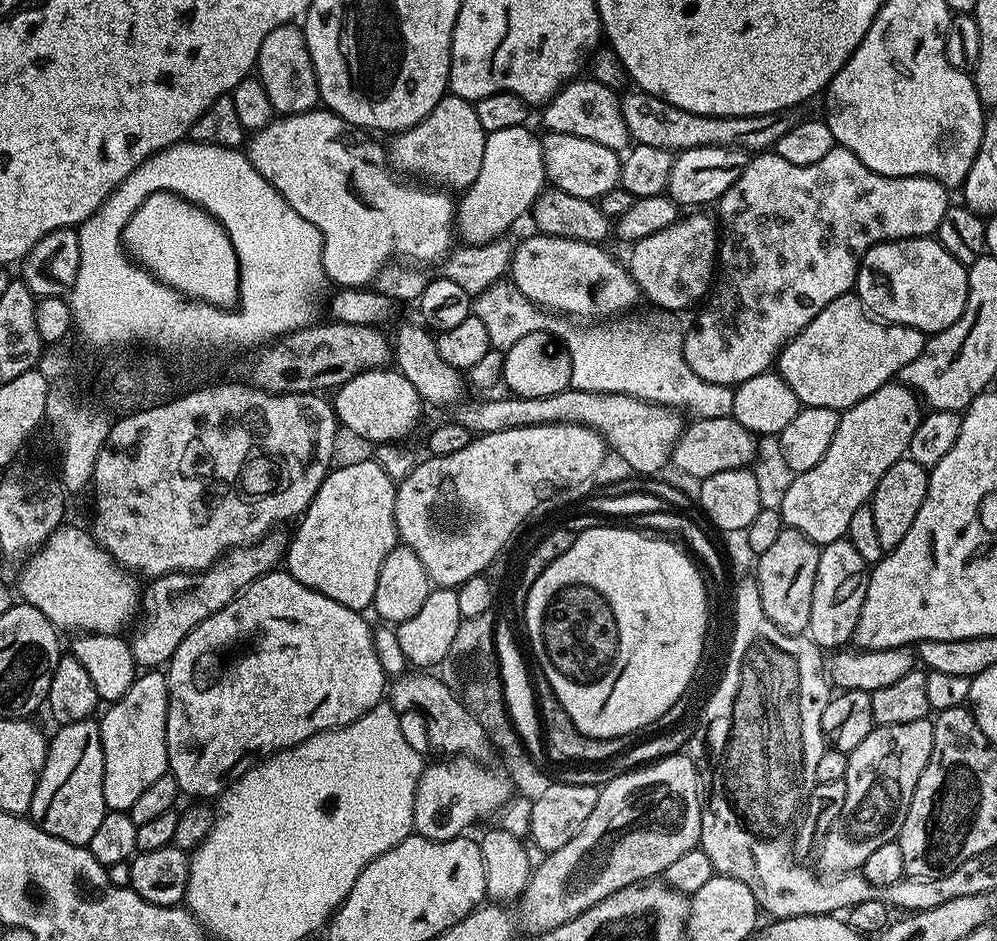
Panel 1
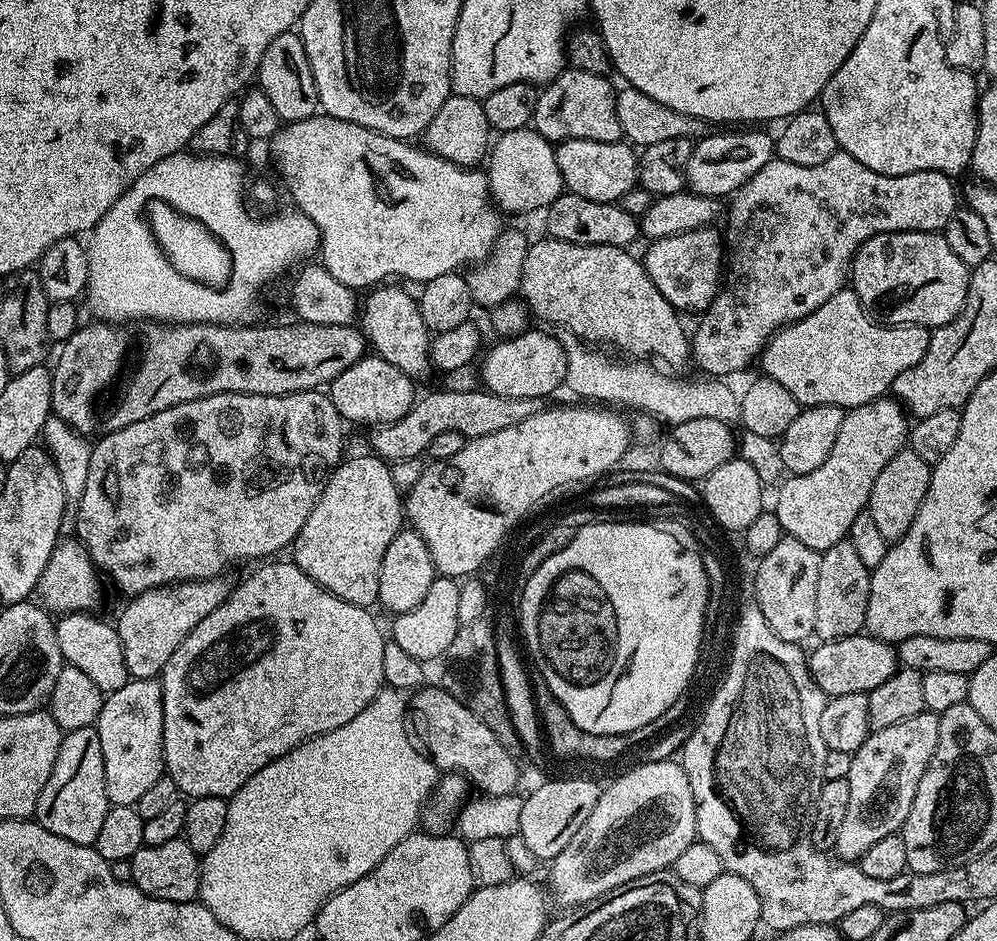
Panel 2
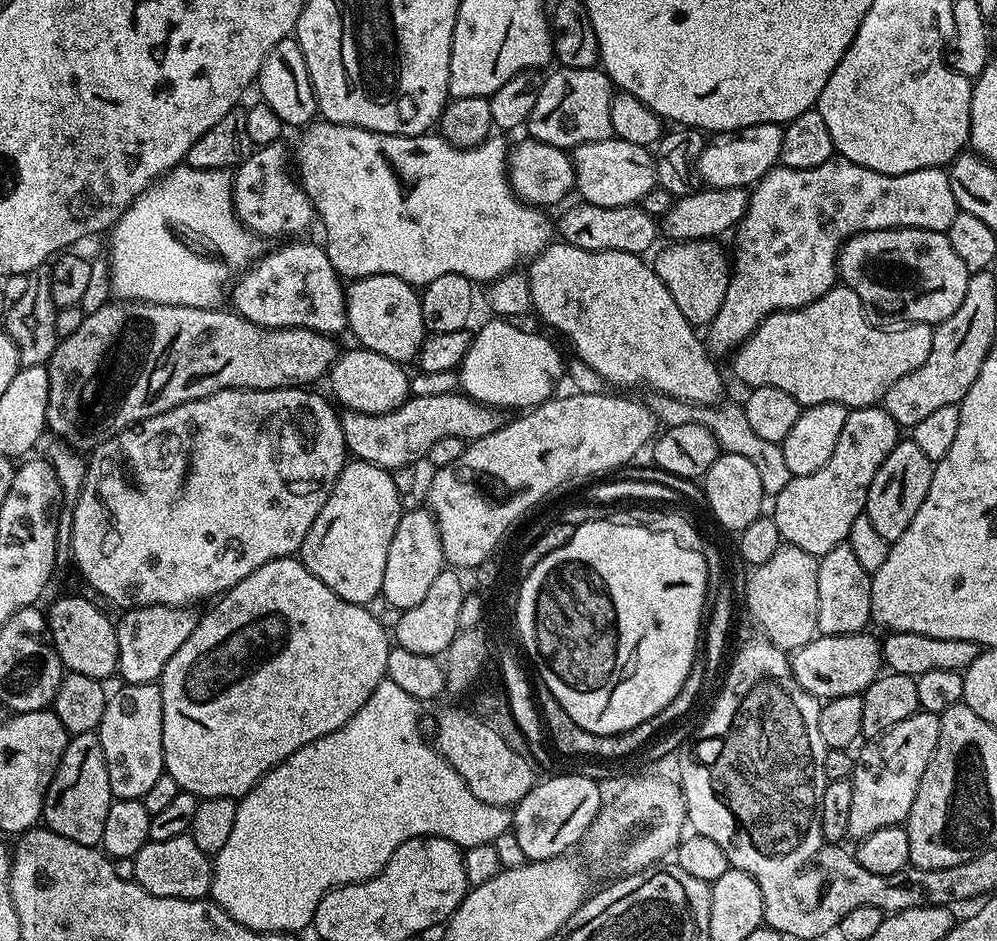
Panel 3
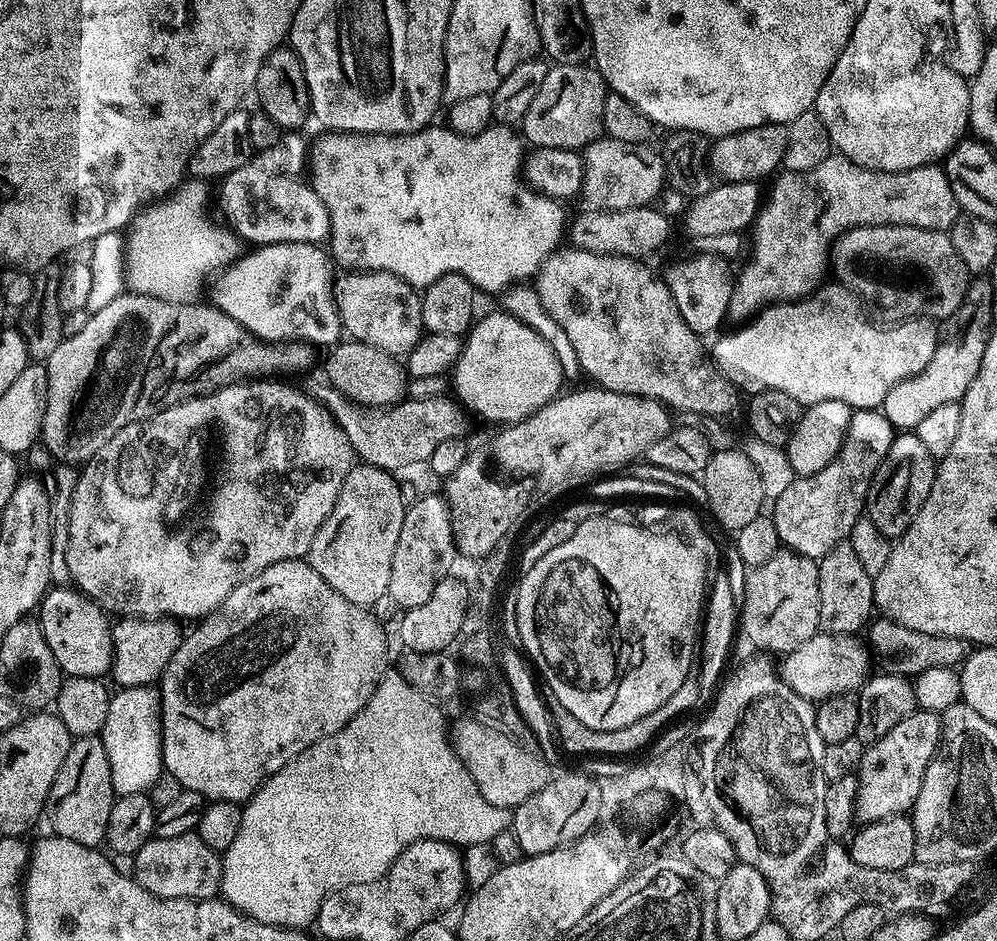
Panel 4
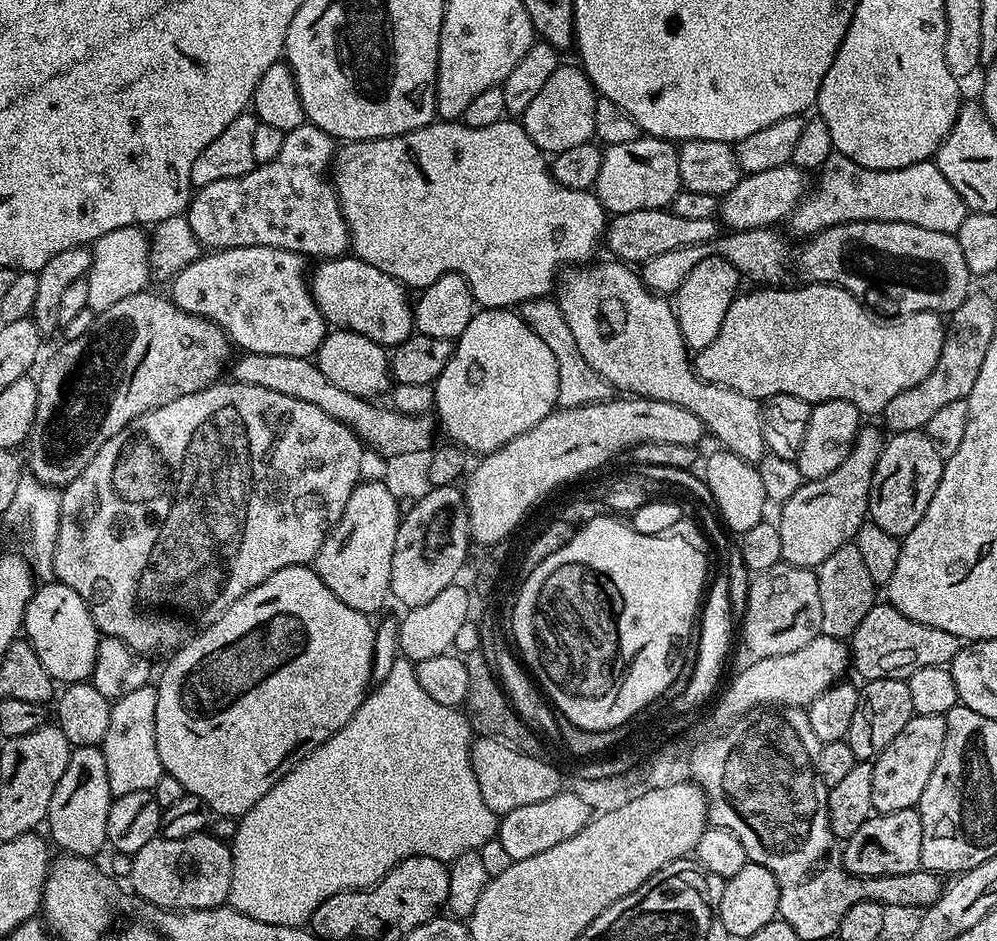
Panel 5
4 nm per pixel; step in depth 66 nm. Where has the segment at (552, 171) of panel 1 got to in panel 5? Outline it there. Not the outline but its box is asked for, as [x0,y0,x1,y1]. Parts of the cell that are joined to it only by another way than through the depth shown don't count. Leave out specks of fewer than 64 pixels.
[595,134,682,214]

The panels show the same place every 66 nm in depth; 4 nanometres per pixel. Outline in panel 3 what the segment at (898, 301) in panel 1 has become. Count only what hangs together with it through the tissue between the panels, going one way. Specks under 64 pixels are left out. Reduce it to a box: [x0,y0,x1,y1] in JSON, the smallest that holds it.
[838,228,969,325]

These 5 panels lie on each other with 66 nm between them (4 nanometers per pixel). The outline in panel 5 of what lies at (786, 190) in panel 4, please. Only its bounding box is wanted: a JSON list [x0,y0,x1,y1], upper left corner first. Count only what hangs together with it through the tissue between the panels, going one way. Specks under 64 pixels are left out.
[790,154,968,238]

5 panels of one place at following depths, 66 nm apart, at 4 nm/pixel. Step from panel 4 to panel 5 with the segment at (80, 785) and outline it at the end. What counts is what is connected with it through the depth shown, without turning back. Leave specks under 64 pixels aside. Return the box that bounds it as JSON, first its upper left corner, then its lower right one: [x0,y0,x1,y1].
[46,747,113,857]

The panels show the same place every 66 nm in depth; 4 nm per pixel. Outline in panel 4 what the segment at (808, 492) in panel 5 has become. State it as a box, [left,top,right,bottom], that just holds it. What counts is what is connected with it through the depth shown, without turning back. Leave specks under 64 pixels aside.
[770,408,893,562]

